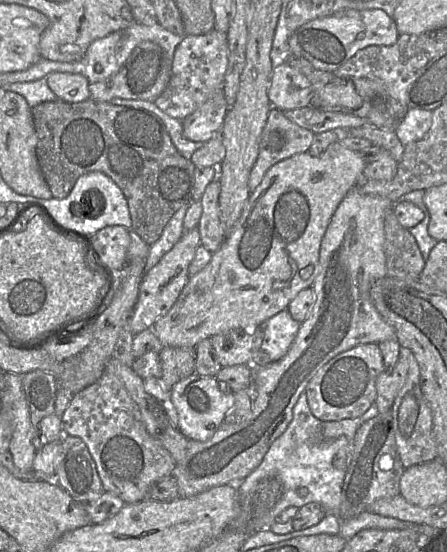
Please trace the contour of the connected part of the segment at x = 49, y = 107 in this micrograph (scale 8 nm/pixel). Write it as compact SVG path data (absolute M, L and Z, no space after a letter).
M90 98L77 103L60 99L45 101L32 108L32 115L37 134L38 163L54 198L65 198L80 176L92 171L103 172L124 193L132 229L150 246L159 239L175 212L184 204L193 202L195 165L177 150L164 122L153 112Z

